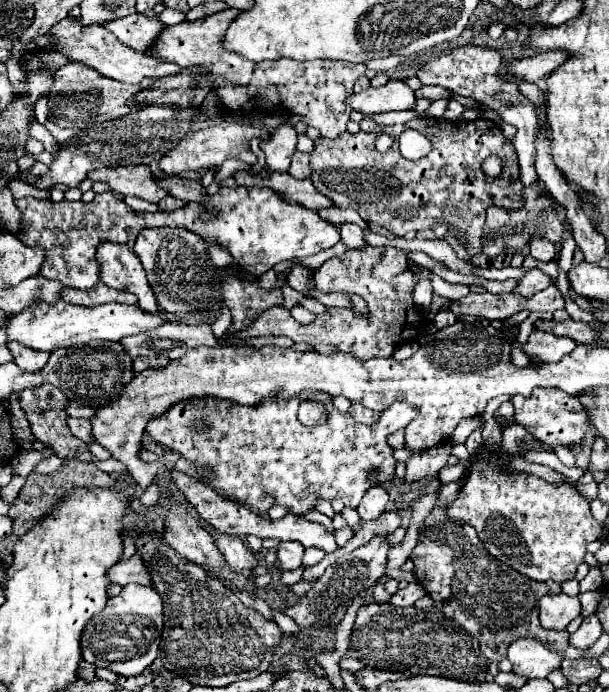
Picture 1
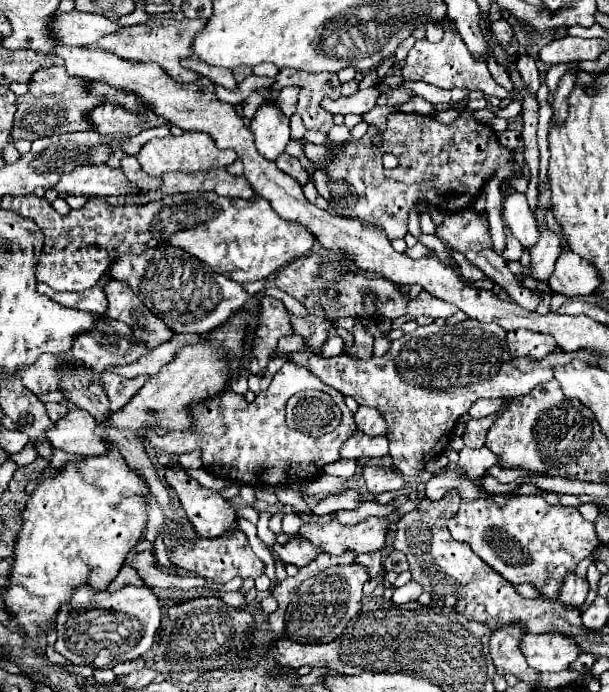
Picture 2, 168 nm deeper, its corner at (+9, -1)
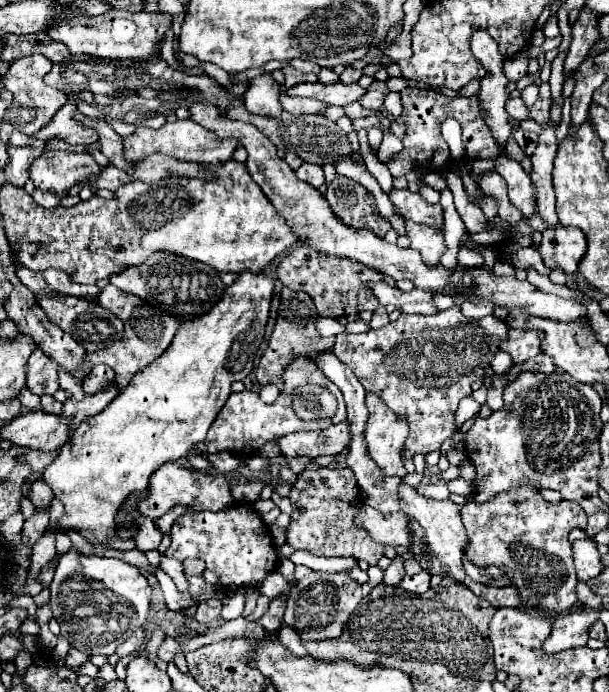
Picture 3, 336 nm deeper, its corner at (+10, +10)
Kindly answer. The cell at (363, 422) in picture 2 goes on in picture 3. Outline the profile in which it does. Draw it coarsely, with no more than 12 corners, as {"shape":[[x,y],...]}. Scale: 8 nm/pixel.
{"shape":[[366,394],[368,456],[384,476],[406,476],[406,424]]}

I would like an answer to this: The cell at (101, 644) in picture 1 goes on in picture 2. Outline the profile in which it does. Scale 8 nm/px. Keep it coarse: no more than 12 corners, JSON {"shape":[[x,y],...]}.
{"shape":[[87,585],[55,619],[55,651],[115,667],[151,649],[149,587]]}

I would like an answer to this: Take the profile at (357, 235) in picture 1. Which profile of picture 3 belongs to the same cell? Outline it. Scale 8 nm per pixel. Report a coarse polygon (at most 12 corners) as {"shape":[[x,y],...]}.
{"shape":[[304,162],[296,176],[314,188],[324,186],[324,172],[318,164]]}

